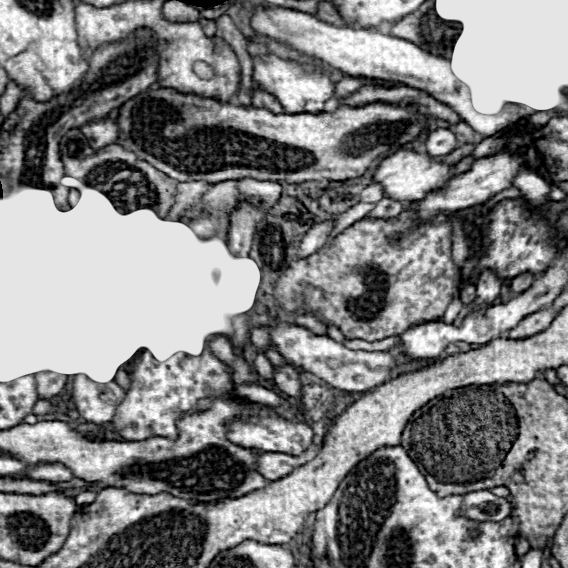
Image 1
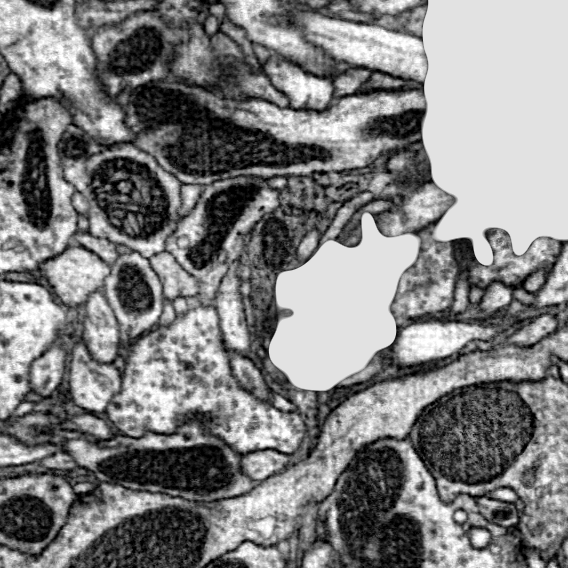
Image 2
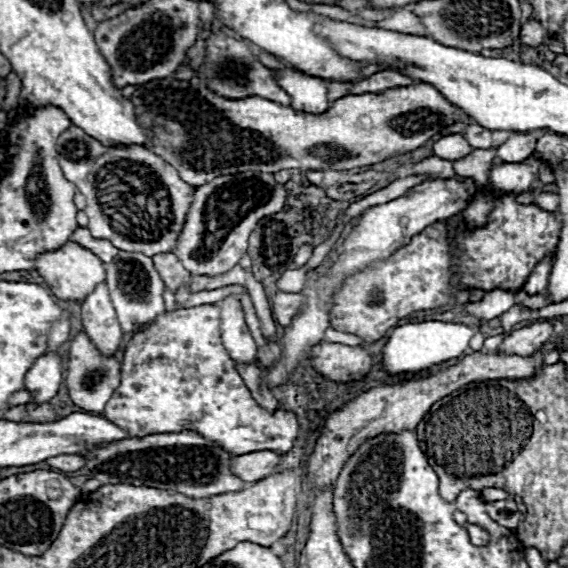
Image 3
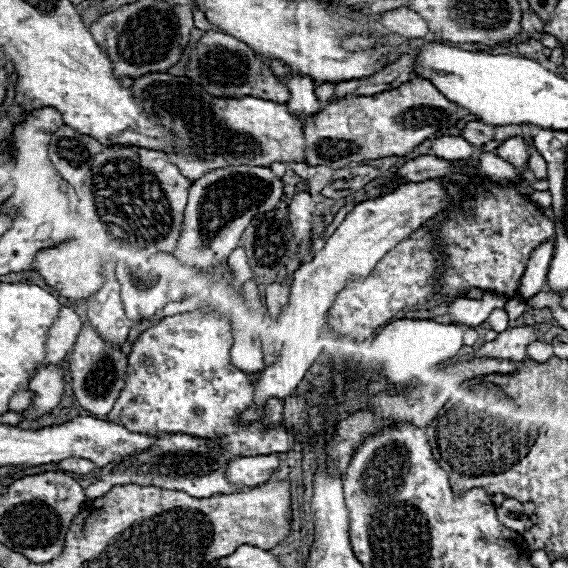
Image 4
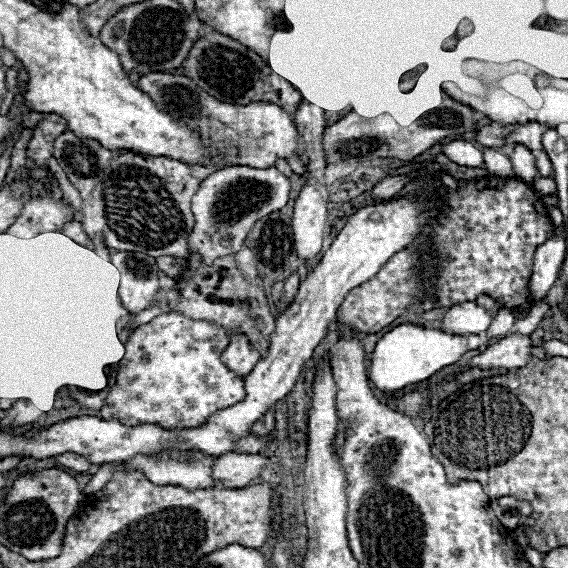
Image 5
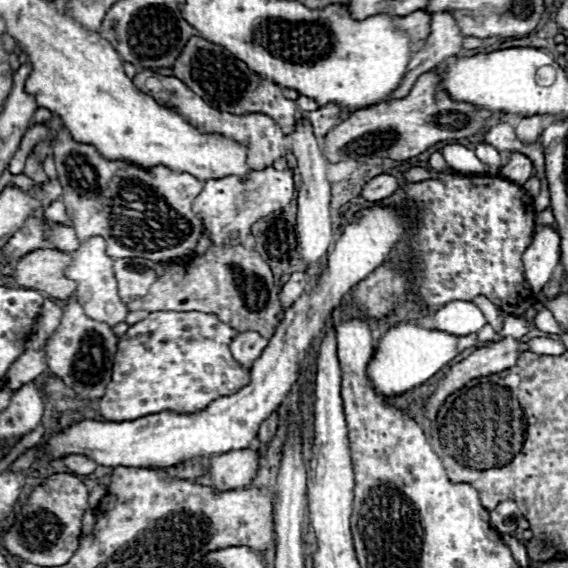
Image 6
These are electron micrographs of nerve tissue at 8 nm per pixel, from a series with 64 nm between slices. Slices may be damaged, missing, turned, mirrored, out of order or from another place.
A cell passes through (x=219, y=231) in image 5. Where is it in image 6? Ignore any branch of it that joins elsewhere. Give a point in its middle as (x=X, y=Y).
(x=230, y=205)

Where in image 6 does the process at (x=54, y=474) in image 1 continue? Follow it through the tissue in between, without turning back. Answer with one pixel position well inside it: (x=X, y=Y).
(x=80, y=465)

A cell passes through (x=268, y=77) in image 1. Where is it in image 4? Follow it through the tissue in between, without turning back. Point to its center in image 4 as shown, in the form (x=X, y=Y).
(x=303, y=104)

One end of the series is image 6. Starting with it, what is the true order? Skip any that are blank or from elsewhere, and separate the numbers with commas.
6, 5, 4, 3, 2, 1

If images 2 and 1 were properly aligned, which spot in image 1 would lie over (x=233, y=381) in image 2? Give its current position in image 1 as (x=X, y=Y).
(x=237, y=386)

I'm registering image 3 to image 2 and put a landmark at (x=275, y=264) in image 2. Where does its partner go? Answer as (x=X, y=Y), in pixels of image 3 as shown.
(x=275, y=264)

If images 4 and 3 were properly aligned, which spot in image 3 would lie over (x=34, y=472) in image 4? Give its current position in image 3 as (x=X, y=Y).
(x=28, y=469)

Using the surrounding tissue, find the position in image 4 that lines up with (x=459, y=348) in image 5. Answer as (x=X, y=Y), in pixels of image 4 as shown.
(x=453, y=345)

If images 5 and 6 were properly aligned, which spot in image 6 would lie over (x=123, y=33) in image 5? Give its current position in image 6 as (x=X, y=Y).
(x=119, y=28)

